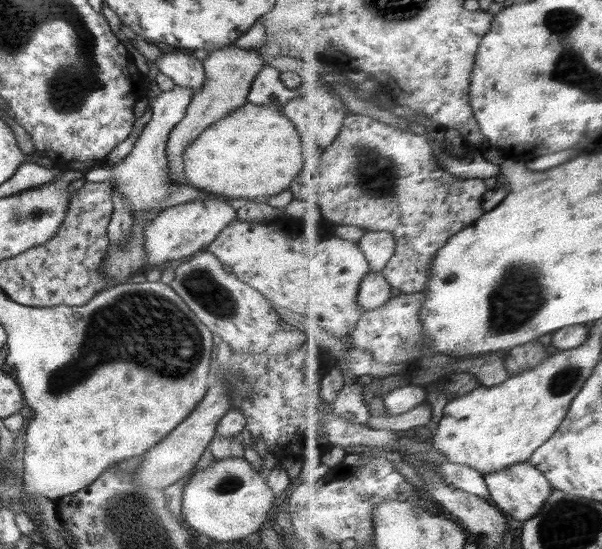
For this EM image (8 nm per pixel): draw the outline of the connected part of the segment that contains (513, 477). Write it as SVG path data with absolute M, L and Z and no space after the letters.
M530 462L513 465L495 473L487 473L485 479L490 487L492 498L500 509L522 522L538 516L556 489L546 473Z

